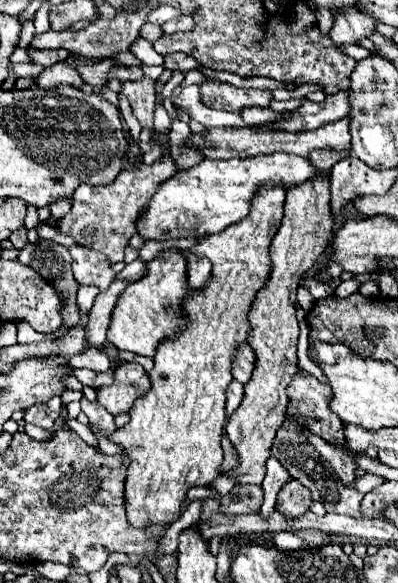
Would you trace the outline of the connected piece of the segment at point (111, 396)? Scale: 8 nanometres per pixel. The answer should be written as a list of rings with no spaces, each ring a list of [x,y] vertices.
[[[120,363],[114,373],[114,383],[110,387],[98,389],[98,403],[106,407],[112,415],[120,415],[130,411],[134,401],[148,393],[150,377],[136,363]]]

